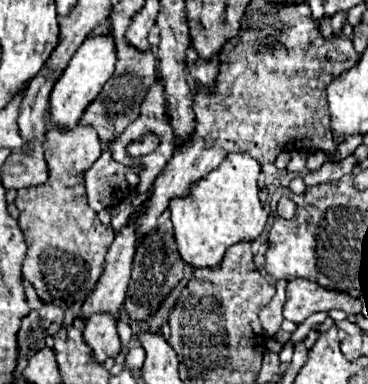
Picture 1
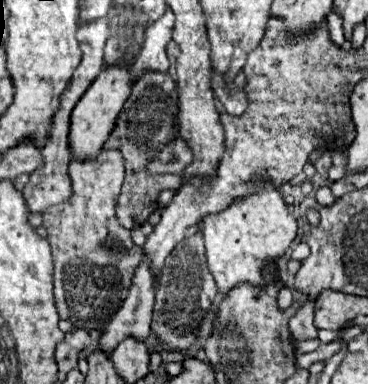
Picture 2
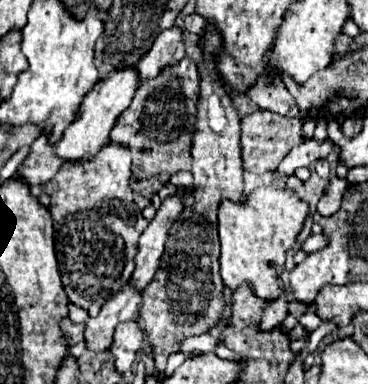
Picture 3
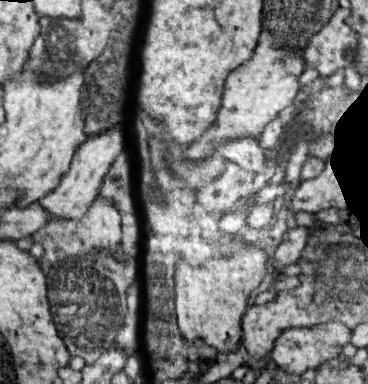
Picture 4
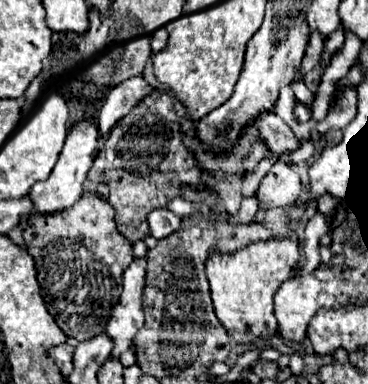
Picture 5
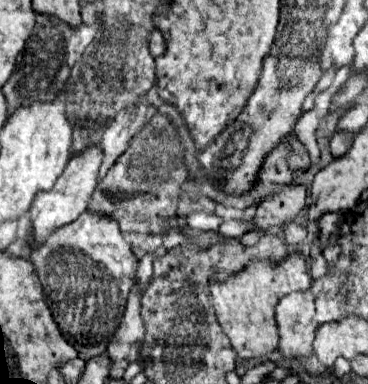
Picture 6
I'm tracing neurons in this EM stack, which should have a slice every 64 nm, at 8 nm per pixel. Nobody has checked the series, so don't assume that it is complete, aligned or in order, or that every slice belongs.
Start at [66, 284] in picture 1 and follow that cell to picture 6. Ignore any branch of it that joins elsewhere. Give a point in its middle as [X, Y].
[86, 271]

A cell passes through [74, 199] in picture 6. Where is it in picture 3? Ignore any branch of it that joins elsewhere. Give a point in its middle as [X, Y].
[89, 135]

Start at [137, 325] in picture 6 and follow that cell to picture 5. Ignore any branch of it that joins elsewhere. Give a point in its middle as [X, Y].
[127, 320]

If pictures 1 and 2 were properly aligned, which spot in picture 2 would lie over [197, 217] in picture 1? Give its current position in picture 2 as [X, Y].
[225, 227]

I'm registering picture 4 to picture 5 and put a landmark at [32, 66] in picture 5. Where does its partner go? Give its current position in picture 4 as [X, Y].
[18, 54]

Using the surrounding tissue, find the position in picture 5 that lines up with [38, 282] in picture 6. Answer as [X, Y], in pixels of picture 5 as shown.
[31, 272]

